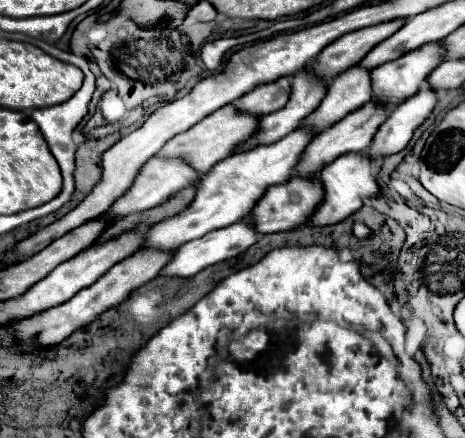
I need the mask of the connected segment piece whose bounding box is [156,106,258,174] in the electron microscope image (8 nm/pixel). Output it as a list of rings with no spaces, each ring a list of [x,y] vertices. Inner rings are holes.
[[[222,106],[220,110],[208,114],[204,120],[194,124],[190,130],[170,138],[156,156],[186,156],[186,160],[190,160],[190,164],[194,164],[198,172],[206,174],[214,164],[228,158],[232,150],[256,130],[256,126],[258,126],[258,116],[240,114],[232,106]]]

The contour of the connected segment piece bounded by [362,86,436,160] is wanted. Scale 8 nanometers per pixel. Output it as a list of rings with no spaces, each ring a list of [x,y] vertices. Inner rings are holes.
[[[424,86],[418,94],[414,94],[390,112],[386,124],[378,128],[378,134],[374,134],[374,144],[370,144],[370,148],[362,154],[370,156],[370,160],[380,160],[384,156],[402,152],[410,142],[414,130],[428,118],[434,104],[436,92]]]

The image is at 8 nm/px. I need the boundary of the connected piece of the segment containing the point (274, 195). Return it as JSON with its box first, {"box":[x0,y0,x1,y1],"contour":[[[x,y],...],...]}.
{"box":[246,176,324,234],"contour":[[[294,176],[286,184],[270,186],[264,192],[262,200],[258,200],[258,204],[254,204],[254,208],[250,210],[250,216],[246,220],[254,222],[254,228],[260,234],[294,230],[294,228],[298,228],[300,224],[306,222],[306,218],[314,212],[314,208],[322,202],[322,198],[324,198],[324,190],[322,190],[322,184],[320,184],[318,176],[312,178],[312,180],[302,180],[302,178]]]}

